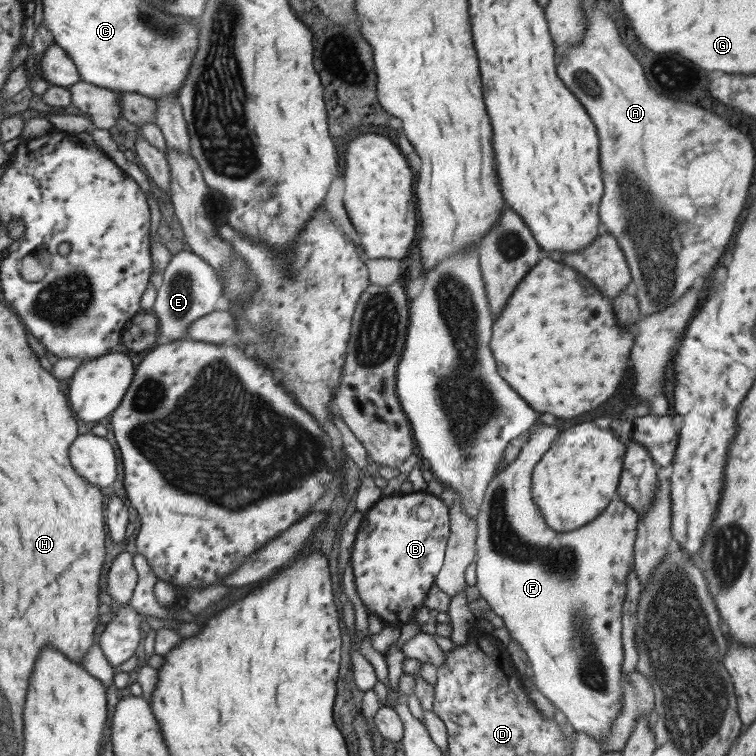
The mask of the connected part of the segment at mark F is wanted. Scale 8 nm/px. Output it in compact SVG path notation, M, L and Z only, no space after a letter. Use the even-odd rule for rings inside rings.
M541 418L535 419L535 422L527 430L527 440L521 449L519 449L519 455L508 464L501 466L497 474L493 475L493 479L489 480L489 486L485 487L485 495L483 495L483 501L481 501L481 507L477 511L477 517L475 517L476 524L476 557L475 557L475 586L479 589L479 595L489 605L490 610L503 622L505 629L509 633L511 639L515 640L519 645L520 650L525 652L527 656L526 665L528 667L528 674L532 676L534 686L541 695L545 696L547 700L557 708L568 724L574 728L576 732L583 732L587 736L591 736L595 742L599 743L599 738L603 740L609 730L611 730L611 724L615 722L617 714L621 712L621 695L622 686L620 685L620 673L623 660L622 649L622 623L621 614L623 600L627 591L626 577L632 568L634 563L634 551L633 542L635 542L635 526L637 526L638 514L628 504L625 504L619 498L613 498L613 502L595 518L587 524L580 526L572 531L566 533L553 532L551 528L547 528L543 517L537 509L537 505L533 503L531 499L531 473L535 463L541 458L541 455L549 446L551 442L555 440L557 436L557 430L551 428L551 425L544 424Z

